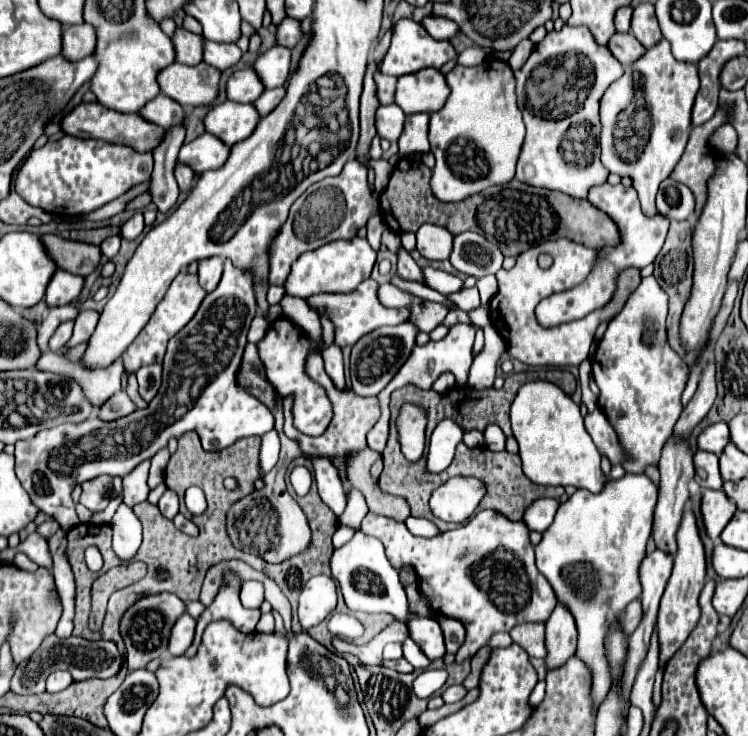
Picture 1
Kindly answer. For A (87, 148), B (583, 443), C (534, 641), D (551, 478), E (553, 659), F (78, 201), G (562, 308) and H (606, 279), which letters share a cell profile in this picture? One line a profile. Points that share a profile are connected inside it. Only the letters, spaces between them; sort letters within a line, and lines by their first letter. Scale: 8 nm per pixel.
A F
B D
C
E
G H

